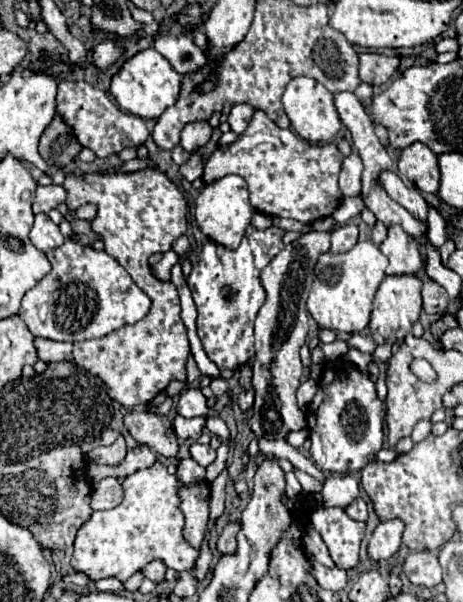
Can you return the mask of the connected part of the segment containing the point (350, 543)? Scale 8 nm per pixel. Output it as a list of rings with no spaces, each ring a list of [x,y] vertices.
[[[314,506],[308,514],[308,524],[320,532],[334,564],[342,570],[358,564],[360,542],[366,534],[366,524],[352,520],[342,508]]]

